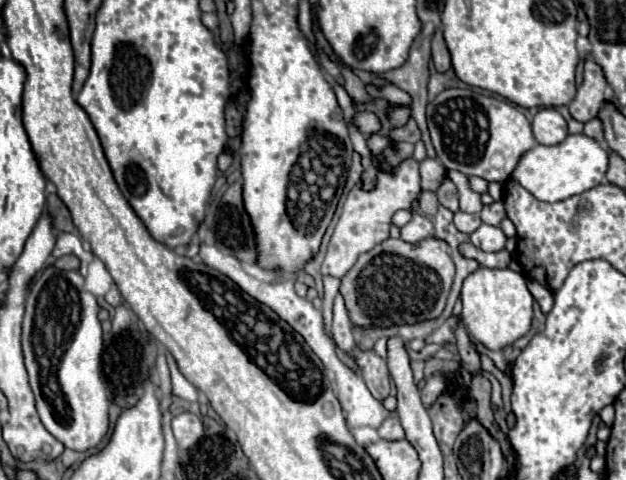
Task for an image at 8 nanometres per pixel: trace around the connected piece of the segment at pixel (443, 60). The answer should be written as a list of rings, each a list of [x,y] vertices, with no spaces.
[[[437,31],[437,35],[433,35],[431,55],[433,55],[433,63],[435,63],[437,71],[443,73],[443,71],[447,71],[451,67],[451,57],[449,57],[449,51],[447,51],[447,45],[443,41],[441,31]]]

